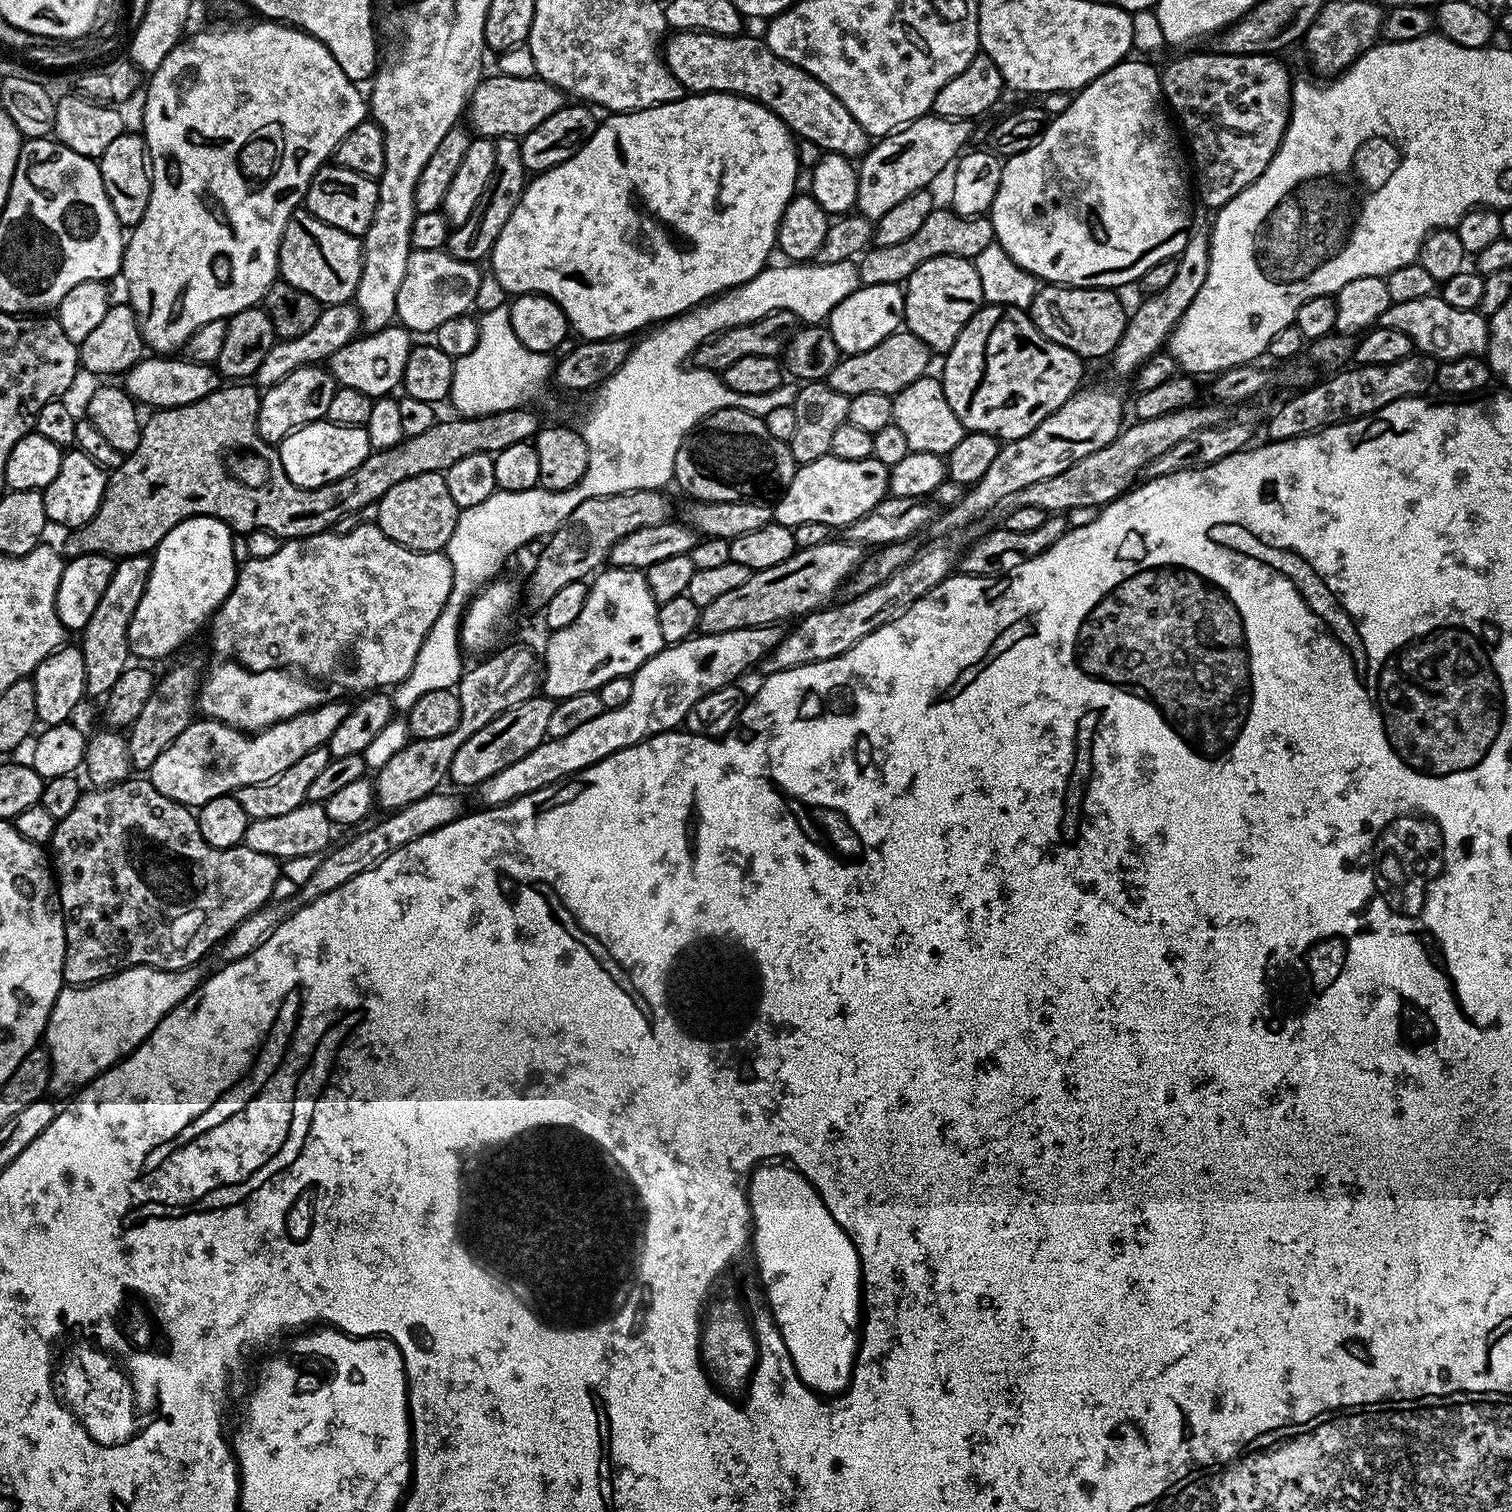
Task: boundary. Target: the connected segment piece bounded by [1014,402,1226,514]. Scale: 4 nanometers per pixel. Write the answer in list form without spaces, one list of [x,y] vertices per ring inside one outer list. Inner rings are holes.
[[[1219,402],[1207,403],[1162,414],[1158,418],[1129,423],[1118,434],[1118,438],[1110,442],[1110,446],[1102,446],[1102,450],[1094,450],[1094,454],[1078,458],[1074,466],[1066,466],[1066,470],[1062,470],[1062,474],[1054,474],[1054,478],[1033,482],[1026,486],[1026,490],[1018,490],[1014,497],[1015,507],[1038,506],[1038,510],[1045,514],[1069,514],[1068,512],[1076,512],[1079,508],[1103,508],[1105,504],[1129,491],[1137,483],[1136,475],[1143,473],[1148,464],[1158,458],[1158,454],[1166,454],[1170,446],[1182,442],[1182,438],[1190,438],[1190,434],[1198,434],[1198,430],[1224,423],[1225,405]]]

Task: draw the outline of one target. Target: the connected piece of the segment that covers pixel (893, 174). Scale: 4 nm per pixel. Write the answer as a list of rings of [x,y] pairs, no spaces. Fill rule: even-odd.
[[[935,114],[919,116],[914,122],[877,139],[858,164],[858,198],[855,211],[875,222],[886,210],[898,206],[902,198],[910,198],[920,188],[928,188],[931,180],[961,155],[964,143],[972,136],[973,121],[947,120]]]

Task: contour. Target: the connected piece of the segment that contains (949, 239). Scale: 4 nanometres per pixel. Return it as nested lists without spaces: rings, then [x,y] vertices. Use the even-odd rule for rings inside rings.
[[[937,206],[932,209],[930,218],[922,222],[922,227],[903,242],[894,242],[894,246],[872,246],[859,257],[861,285],[887,286],[903,285],[914,274],[922,262],[930,262],[930,258],[939,256],[961,256],[975,261],[988,247],[993,247],[996,235],[991,219],[983,216],[960,216],[947,207]]]

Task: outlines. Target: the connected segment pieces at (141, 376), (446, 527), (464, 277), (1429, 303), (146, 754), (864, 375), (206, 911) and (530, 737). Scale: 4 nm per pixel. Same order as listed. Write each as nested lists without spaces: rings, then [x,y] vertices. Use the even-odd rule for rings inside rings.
[[[152,354],[140,360],[123,373],[122,387],[131,394],[137,405],[149,404],[149,409],[177,408],[190,406],[198,402],[198,398],[206,398],[206,394],[221,387],[222,377],[215,367],[210,364],[199,364],[187,358],[179,358],[172,354]],[[124,380],[124,381],[123,381]]]
[[[439,472],[418,474],[414,478],[406,478],[406,482],[398,482],[398,486],[390,486],[390,490],[382,494],[380,503],[375,505],[375,512],[374,522],[382,534],[415,552],[447,549],[458,515],[454,498],[450,498],[450,490],[446,490],[446,482]]]
[[[413,250],[406,262],[406,278],[402,278],[402,286],[398,286],[396,315],[399,323],[409,333],[432,334],[442,322],[465,315],[480,292],[480,270],[475,264],[454,258],[447,250]]]
[[[1439,294],[1391,304],[1378,324],[1381,328],[1402,330],[1402,334],[1412,340],[1412,347],[1417,353],[1432,356],[1438,362],[1467,356],[1483,357],[1488,350],[1488,320],[1484,313],[1479,310],[1457,310]]]
[[[176,664],[163,677],[157,679],[146,706],[142,706],[142,714],[132,721],[126,732],[128,741],[128,757],[137,773],[147,773],[154,766],[158,754],[182,734],[194,719],[194,709],[198,704],[198,689],[202,679],[202,668],[196,664]]]
[[[901,330],[882,338],[878,346],[870,346],[870,350],[862,350],[853,356],[845,355],[836,363],[834,370],[830,370],[827,383],[838,394],[854,397],[863,394],[865,390],[878,390],[878,394],[895,396],[910,382],[922,378],[929,371],[928,356],[930,349],[917,338],[914,333]]]
[[[129,778],[120,784],[109,784],[106,788],[93,787],[92,792],[81,791],[78,806],[66,814],[66,818],[57,820],[56,829],[50,845],[50,864],[54,869],[54,879],[58,889],[60,912],[64,916],[66,930],[66,954],[64,955],[64,983],[68,986],[83,986],[105,980],[115,972],[124,972],[127,968],[143,966],[146,968],[161,968],[167,972],[177,972],[183,968],[199,965],[200,959],[208,951],[215,949],[229,936],[234,929],[250,914],[272,900],[274,882],[282,874],[282,864],[277,857],[258,854],[258,850],[250,850],[243,846],[234,848],[215,848],[202,838],[200,827],[196,821],[193,809],[166,798],[166,794],[158,794],[154,790],[151,779]]]
[[[537,694],[526,702],[498,714],[498,718],[490,722],[490,726],[482,726],[478,734],[470,734],[470,738],[462,742],[458,754],[454,754],[454,762],[450,762],[448,780],[472,790],[477,784],[486,782],[486,778],[498,774],[498,770],[506,770],[506,766],[518,762],[518,758],[526,758],[530,750],[549,739],[548,727],[553,707],[553,701],[549,697]]]

